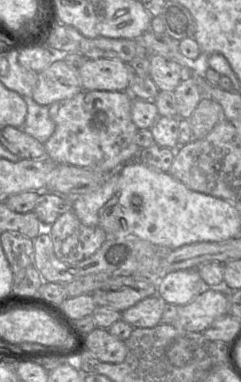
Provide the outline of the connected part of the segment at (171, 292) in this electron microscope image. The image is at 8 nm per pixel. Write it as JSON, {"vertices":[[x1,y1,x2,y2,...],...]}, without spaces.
{"vertices":[[197,268,170,272,158,283,156,295,165,303,184,306,209,288]]}

